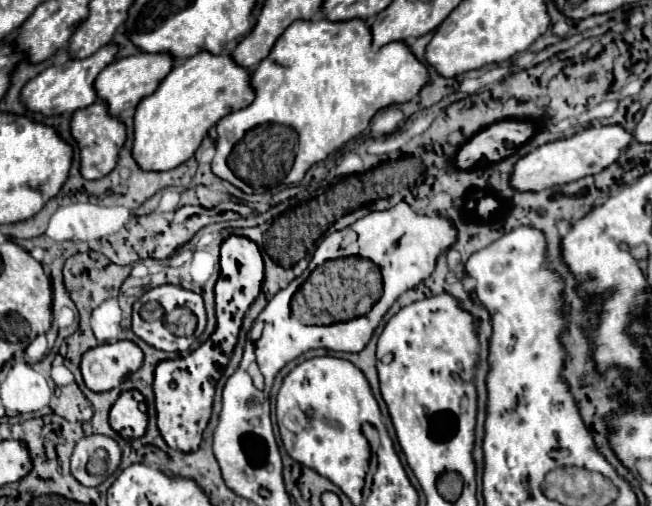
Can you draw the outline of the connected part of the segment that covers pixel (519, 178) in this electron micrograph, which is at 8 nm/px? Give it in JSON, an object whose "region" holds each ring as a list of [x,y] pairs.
{"region":[[[606,125],[606,127],[590,127],[584,129],[568,139],[560,139],[560,141],[552,141],[546,143],[538,149],[534,149],[532,153],[524,155],[518,159],[518,163],[514,165],[512,177],[510,177],[510,187],[526,193],[538,193],[556,185],[564,185],[576,179],[582,179],[586,175],[596,175],[602,169],[606,169],[608,165],[612,165],[618,155],[622,153],[622,149],[626,149],[632,143],[632,135],[622,129],[620,125]]]}

